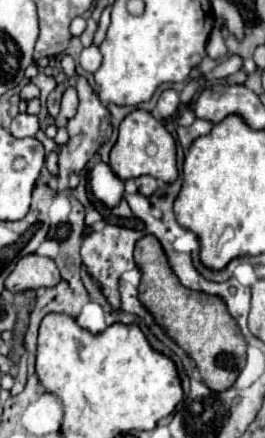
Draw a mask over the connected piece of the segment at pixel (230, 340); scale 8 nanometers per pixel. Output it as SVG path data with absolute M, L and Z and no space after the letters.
M144 235L134 249L134 261L142 271L140 301L152 311L158 325L194 359L204 383L214 391L226 391L234 385L246 365L246 341L238 323L228 313L222 297L210 297L202 291L184 287L172 271L168 257L154 235Z

